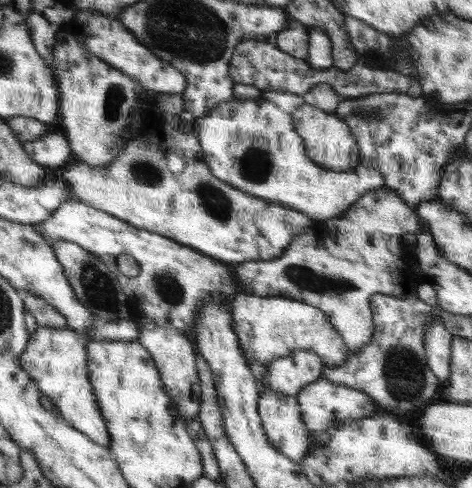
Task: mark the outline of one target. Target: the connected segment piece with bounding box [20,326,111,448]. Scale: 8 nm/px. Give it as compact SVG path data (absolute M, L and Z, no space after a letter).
M38 326L28 342L28 348L20 354L22 369L31 375L32 382L39 386L41 394L50 398L58 408L61 418L88 438L106 448L110 447L110 434L106 419L94 395L94 387L88 374L86 344L90 340L76 330L67 328L42 328Z

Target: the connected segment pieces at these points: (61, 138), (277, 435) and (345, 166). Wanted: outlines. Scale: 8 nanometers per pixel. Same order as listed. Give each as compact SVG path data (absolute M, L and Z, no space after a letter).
M46 133L42 137L23 143L24 150L31 158L44 167L62 167L72 156L66 134Z
M270 389L263 390L260 392L258 412L262 429L265 431L269 444L293 462L301 463L304 461L311 446L310 433L302 420L296 395L287 395Z
M304 103L291 112L294 129L304 139L305 153L310 160L325 169L335 171L356 170L360 160L359 146L348 125L335 114L327 113L315 106Z

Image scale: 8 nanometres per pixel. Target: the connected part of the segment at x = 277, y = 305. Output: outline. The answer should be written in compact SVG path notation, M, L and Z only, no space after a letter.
M238 292L232 302L231 314L232 328L248 363L262 362L268 365L288 356L292 351L302 349L316 351L324 367L340 365L346 359L347 350L343 338L329 323L328 316L308 303L286 295L258 297Z

